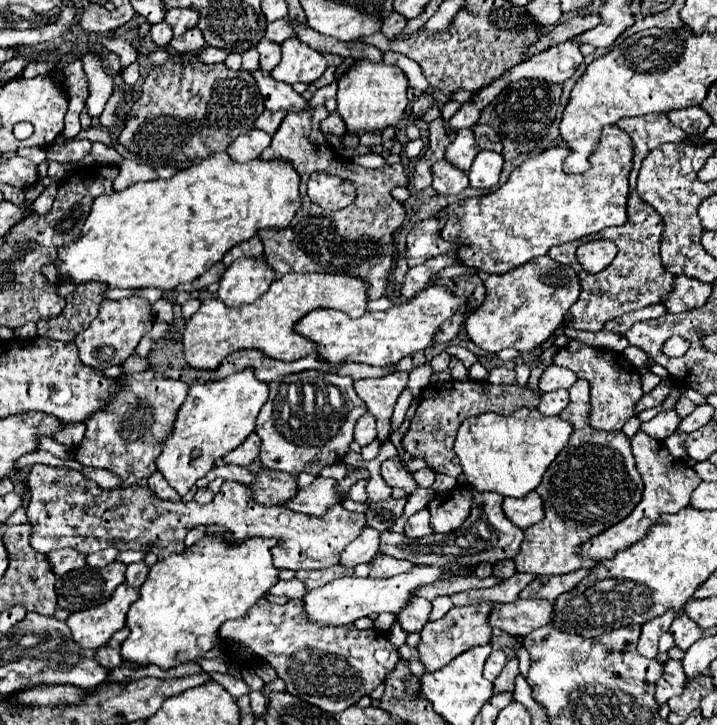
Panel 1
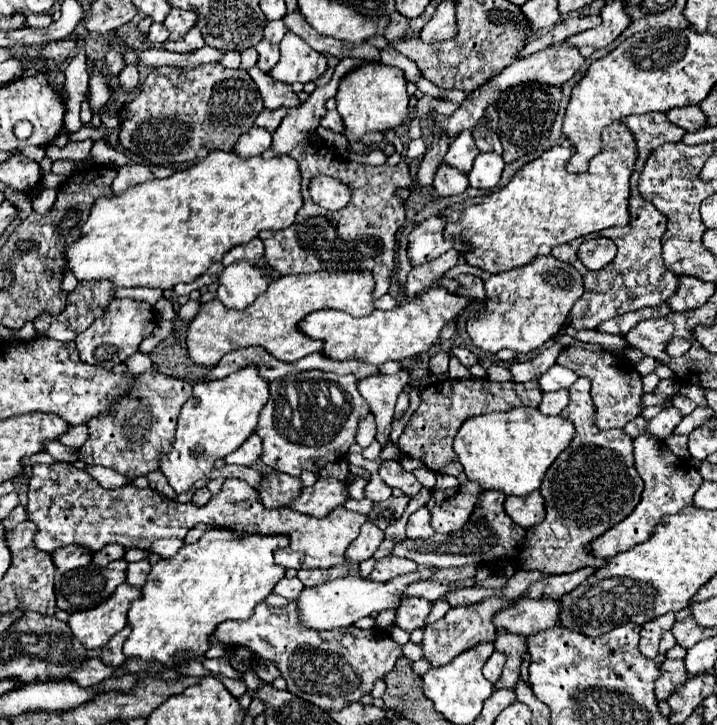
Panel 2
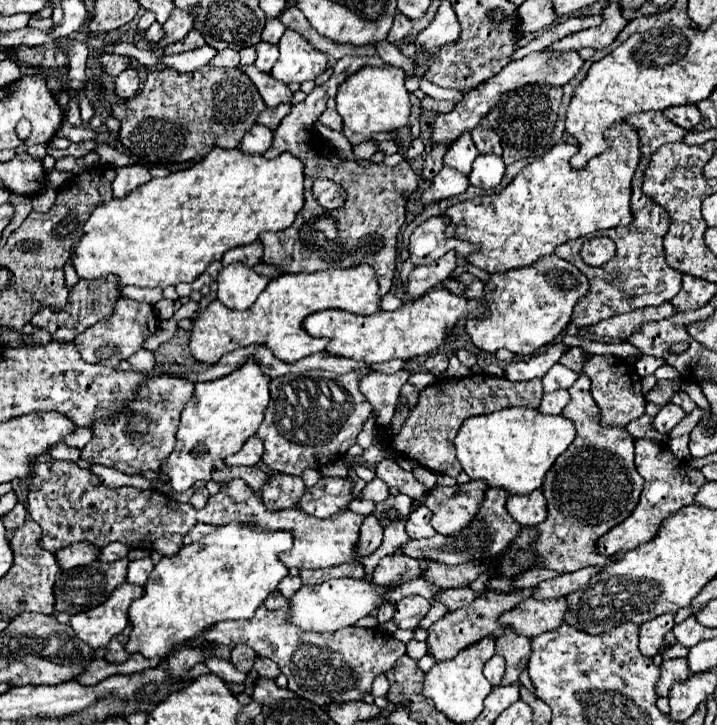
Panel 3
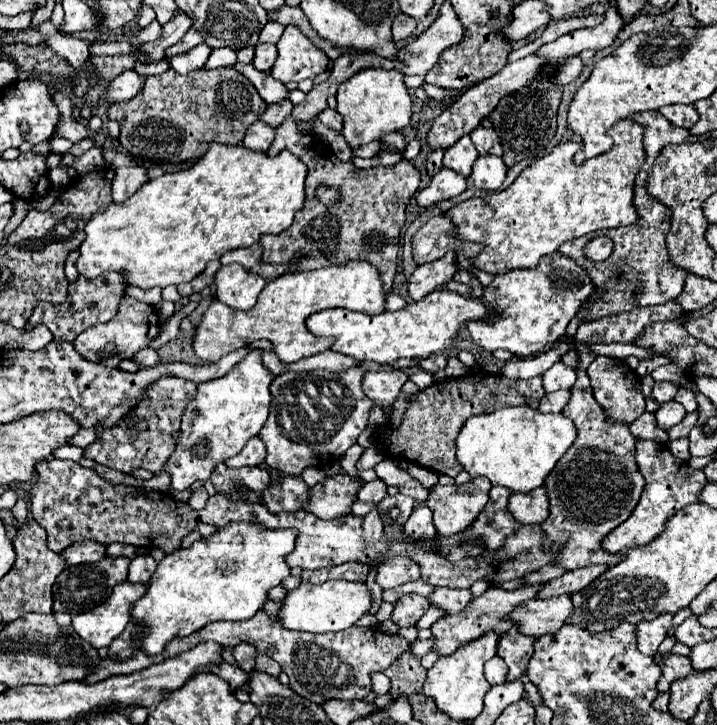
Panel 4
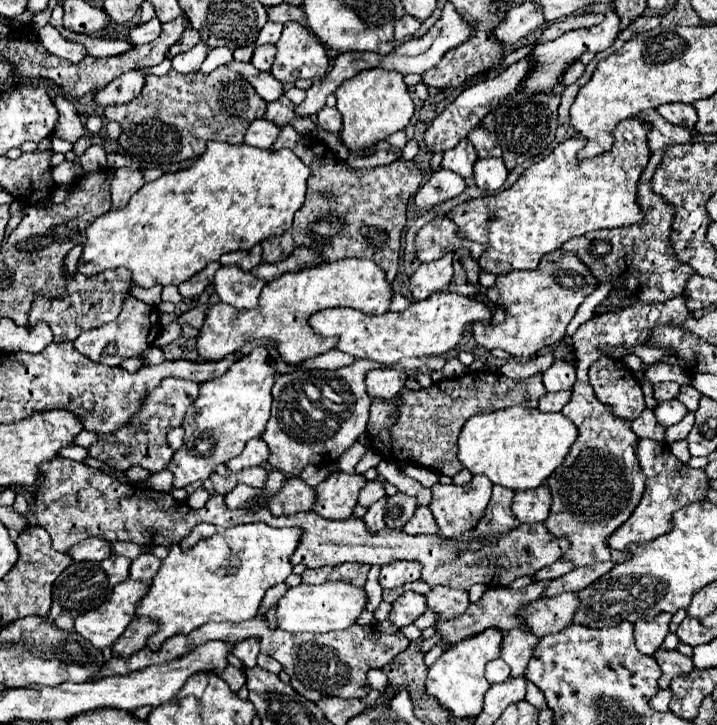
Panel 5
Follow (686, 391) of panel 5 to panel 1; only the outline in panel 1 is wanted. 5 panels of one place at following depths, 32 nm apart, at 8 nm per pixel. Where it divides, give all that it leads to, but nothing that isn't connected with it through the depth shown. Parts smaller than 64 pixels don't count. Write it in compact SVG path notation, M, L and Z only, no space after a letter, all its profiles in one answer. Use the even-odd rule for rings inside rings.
M682 396L682 398L676 402L676 406L674 406L674 410L676 410L676 414L678 414L680 418L688 416L690 412L694 412L694 408L696 408L696 404L690 402L686 396Z

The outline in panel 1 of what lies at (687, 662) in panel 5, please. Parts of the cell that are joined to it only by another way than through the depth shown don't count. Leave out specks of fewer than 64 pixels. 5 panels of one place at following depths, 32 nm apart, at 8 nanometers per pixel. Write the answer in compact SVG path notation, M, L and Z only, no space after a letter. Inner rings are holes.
M666 660L664 674L656 684L656 702L666 704L672 696L678 696L684 690L686 676L682 674L682 662L680 660Z

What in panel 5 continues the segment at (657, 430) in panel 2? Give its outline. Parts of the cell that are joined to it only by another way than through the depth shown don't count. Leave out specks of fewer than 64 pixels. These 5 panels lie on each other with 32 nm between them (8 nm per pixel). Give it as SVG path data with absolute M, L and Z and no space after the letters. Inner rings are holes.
M666 400L666 402L658 404L658 408L654 410L654 414L658 418L658 424L664 426L664 428L668 428L672 424L678 424L688 414L688 410L678 400Z

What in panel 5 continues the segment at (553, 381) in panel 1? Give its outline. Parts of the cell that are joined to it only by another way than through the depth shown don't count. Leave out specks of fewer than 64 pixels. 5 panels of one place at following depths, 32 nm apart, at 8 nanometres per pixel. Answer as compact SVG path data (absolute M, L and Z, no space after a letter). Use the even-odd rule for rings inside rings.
M556 360L546 372L544 372L544 386L548 392L558 390L572 390L576 380L576 368L564 360Z

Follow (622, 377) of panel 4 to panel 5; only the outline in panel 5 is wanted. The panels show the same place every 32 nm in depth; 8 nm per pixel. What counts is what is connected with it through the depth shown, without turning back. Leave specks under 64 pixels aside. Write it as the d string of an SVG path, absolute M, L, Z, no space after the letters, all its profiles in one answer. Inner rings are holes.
M600 356L600 360L590 366L588 376L596 398L610 406L616 418L632 422L646 408L636 374L622 360Z

